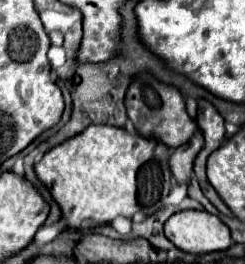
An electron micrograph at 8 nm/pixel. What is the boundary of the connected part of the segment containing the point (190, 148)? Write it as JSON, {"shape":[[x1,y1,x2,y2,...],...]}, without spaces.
{"shape":[[195,132,195,136,187,144,173,150,173,154,169,156,169,168,177,182,185,184,189,182,189,176,193,172,193,160,201,148,203,148,203,136,201,132]]}

